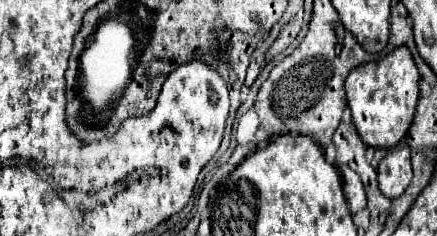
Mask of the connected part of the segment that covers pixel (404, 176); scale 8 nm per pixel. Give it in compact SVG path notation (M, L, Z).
M400 146L392 150L378 166L378 186L384 196L398 198L412 180L410 148Z

